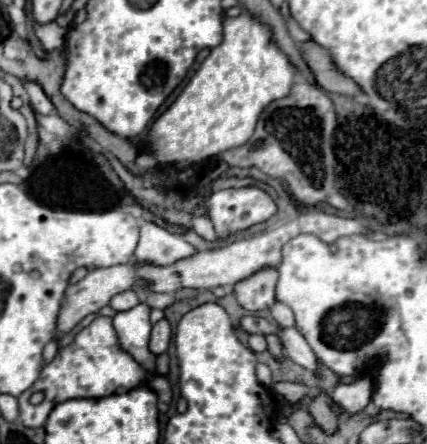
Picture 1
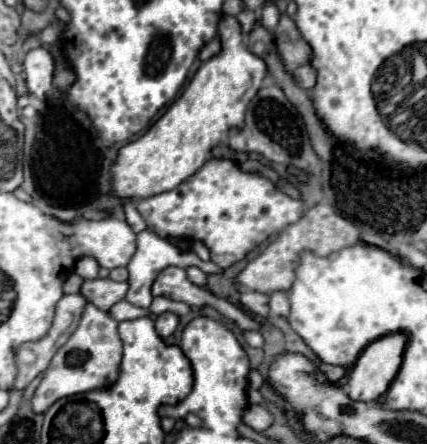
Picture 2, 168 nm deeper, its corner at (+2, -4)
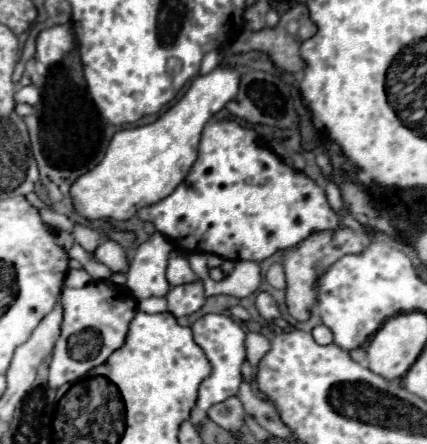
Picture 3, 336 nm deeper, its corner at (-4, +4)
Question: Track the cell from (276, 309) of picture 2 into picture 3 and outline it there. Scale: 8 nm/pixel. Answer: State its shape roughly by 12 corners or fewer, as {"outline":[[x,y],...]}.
{"outline":[[272,264],[266,280],[274,288],[286,288],[282,264]]}

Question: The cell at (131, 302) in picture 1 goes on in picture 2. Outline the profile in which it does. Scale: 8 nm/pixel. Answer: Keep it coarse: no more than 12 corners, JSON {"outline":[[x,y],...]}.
{"outline":[[152,230],[138,234],[126,302],[150,306],[150,284],[168,266],[220,272]]}

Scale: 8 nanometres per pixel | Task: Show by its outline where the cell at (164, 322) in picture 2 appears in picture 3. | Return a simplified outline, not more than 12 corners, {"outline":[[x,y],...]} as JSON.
{"outline":[[204,284],[174,286],[168,292],[168,312],[188,316],[206,302]]}

